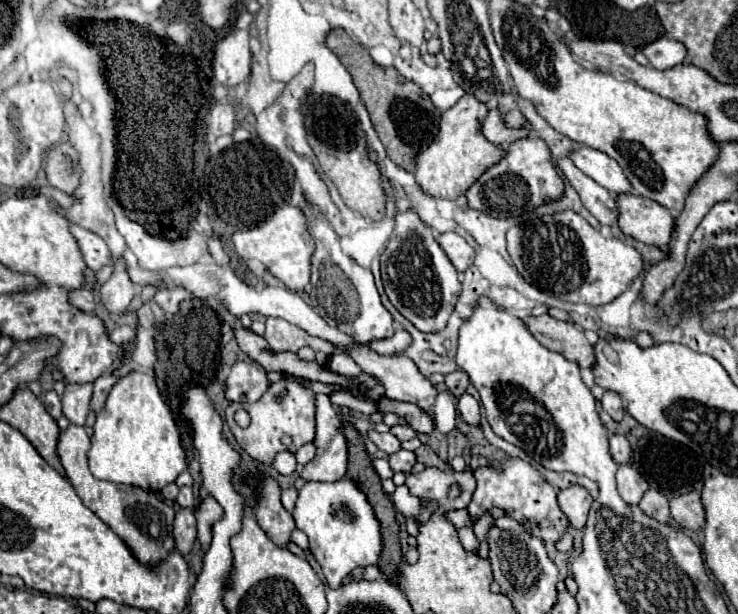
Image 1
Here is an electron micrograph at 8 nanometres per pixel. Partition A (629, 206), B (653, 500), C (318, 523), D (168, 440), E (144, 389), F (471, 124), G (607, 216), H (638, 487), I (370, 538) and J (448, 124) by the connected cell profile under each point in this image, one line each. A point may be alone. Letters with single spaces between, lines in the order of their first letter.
A
B
C I
D E
F J
G
H

